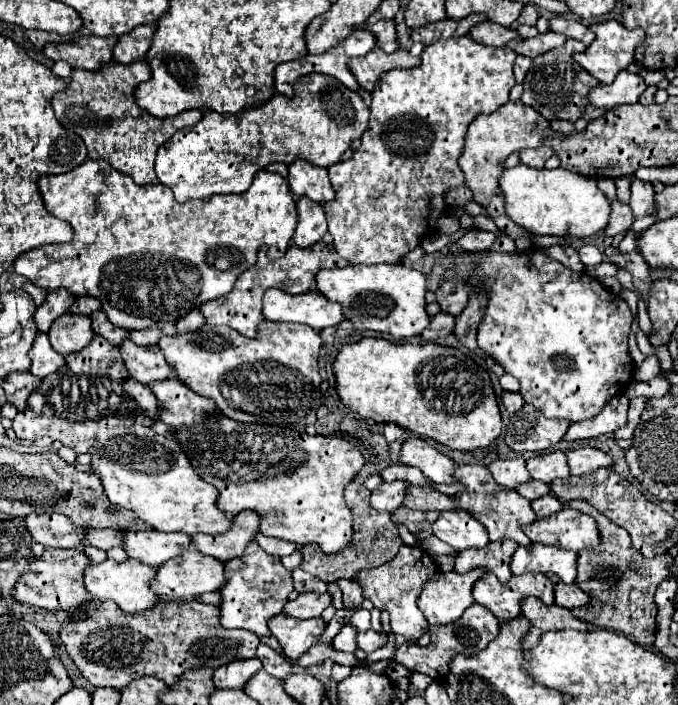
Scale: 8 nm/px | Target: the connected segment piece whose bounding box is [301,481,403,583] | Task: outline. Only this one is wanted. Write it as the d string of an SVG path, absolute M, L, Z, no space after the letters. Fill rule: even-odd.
M351 481L347 485L345 501L347 501L347 507L353 513L353 539L351 539L351 545L347 545L347 549L341 549L339 553L323 553L317 545L303 545L301 547L301 555L303 555L301 569L303 571L319 577L325 583L333 583L337 579L351 579L359 569L379 567L385 561L391 561L395 557L395 553L403 545L403 541L397 533L397 525L391 521L389 513L371 509L369 495L371 495L371 491L365 489L361 483Z

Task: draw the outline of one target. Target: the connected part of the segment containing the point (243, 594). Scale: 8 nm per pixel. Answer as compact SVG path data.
M255 541L247 545L241 557L235 557L225 563L225 585L219 589L221 603L219 603L219 623L227 629L247 629L259 637L271 635L267 621L281 613L283 605L287 603L289 593L293 591L291 571L281 565L279 557L267 555Z

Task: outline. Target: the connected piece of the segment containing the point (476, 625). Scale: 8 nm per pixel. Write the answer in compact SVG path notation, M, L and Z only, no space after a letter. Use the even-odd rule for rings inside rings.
M473 603L467 613L463 613L463 617L459 617L459 621L453 621L451 625L439 625L439 627L431 627L431 643L427 647L419 647L413 641L405 641L403 645L397 647L393 661L405 665L409 671L419 671L425 673L433 679L439 677L439 681L445 681L447 677L447 665L451 661L451 657L455 653L465 653L465 655L475 655L479 649L485 649L487 643L499 633L499 621L495 619L495 615L485 609L479 603Z

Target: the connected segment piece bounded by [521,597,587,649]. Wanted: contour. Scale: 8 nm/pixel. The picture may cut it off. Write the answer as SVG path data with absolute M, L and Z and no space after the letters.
M525 597L521 601L521 615L531 621L531 631L521 641L523 649L533 649L545 631L559 631L567 627L587 631L587 623L573 617L569 609L557 605L543 605L543 601L539 601L537 597Z

